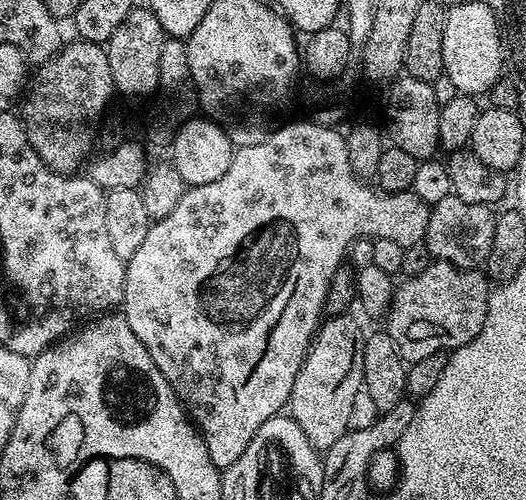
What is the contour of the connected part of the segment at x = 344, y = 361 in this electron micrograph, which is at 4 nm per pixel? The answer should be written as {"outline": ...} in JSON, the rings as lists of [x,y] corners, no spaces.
{"outline":[[[334,313],[319,326],[314,342],[310,344],[296,381],[292,385],[288,414],[300,425],[304,437],[313,447],[325,449],[338,443],[345,431],[351,430],[354,402],[363,390],[362,344],[364,331],[349,313]]]}

